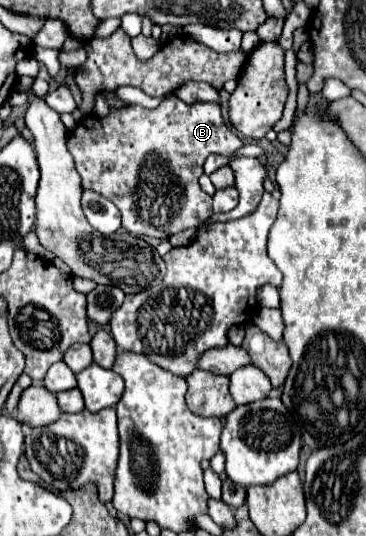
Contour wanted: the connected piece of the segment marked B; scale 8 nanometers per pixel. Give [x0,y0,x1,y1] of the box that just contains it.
[68,95,242,239]

